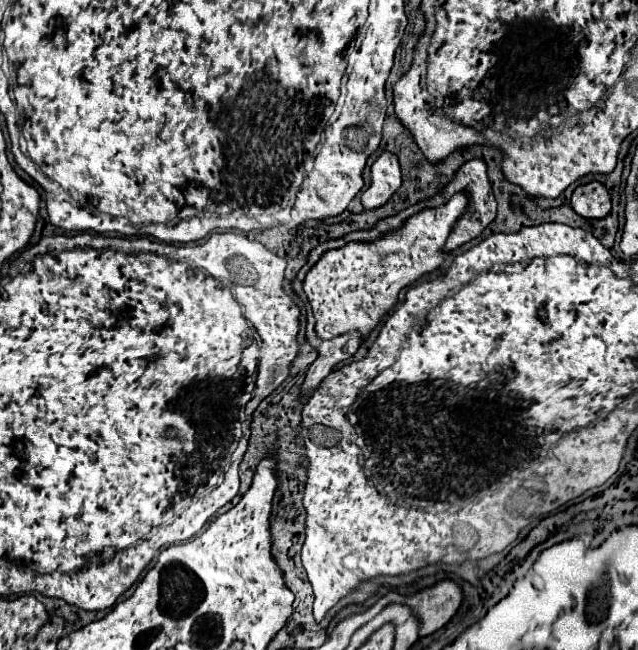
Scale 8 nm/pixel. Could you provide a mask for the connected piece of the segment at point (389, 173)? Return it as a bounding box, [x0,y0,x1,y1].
[361,153,401,209]

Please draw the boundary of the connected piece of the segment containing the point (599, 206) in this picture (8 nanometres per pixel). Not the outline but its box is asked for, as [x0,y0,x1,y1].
[571,183,611,219]

